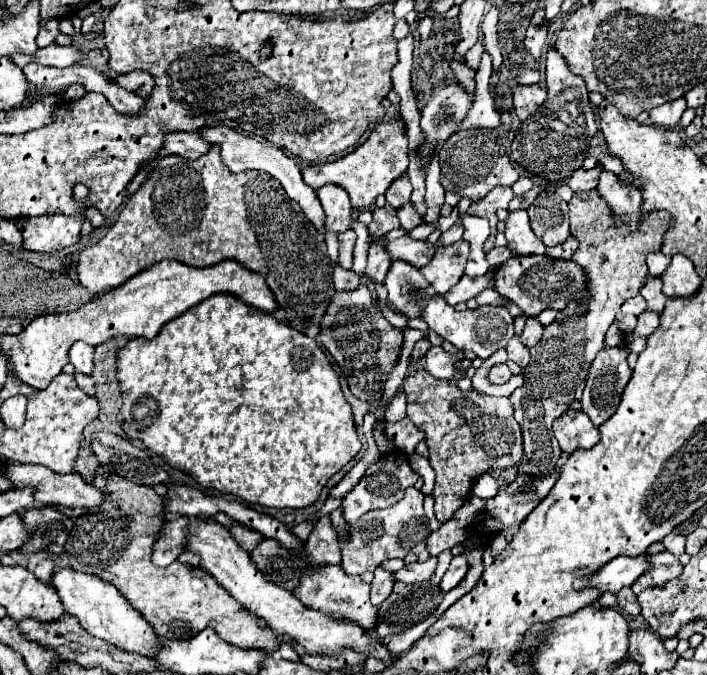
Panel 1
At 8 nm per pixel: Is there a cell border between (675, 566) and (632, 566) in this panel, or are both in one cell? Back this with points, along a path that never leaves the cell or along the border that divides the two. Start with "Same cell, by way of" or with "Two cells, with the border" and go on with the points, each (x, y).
Two cells, with the border (631, 586), (635, 582), (635, 579), (638, 579), (640, 576), (643, 576), (643, 573), (646, 573), (650, 569), (650, 563), (648, 562), (649, 556)

